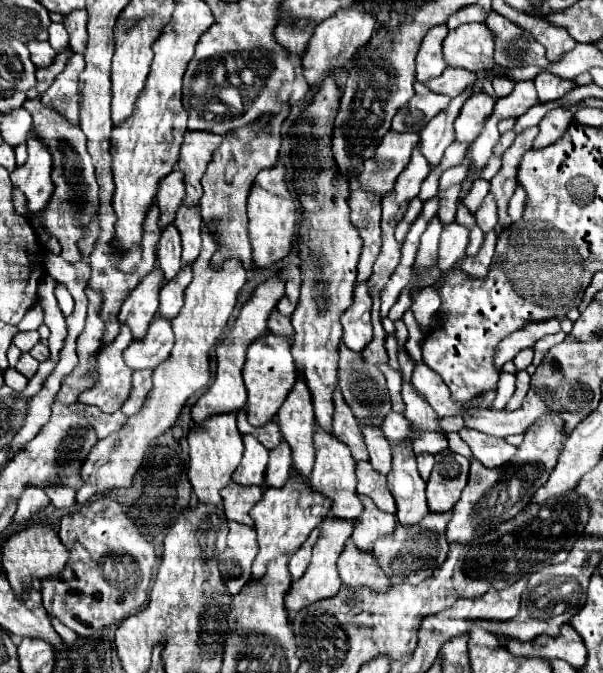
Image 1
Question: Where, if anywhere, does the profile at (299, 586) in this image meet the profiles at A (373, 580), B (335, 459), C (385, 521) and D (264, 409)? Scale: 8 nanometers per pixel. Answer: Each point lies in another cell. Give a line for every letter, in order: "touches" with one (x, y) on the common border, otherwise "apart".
A: touches (336, 564)
B: touches (341, 519)
C: touches (352, 531)
D: apart

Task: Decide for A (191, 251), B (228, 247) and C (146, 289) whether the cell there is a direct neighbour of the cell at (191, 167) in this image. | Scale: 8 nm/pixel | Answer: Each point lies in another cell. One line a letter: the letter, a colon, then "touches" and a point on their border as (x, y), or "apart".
A: touches (190, 205)
B: touches (206, 168)
C: apart

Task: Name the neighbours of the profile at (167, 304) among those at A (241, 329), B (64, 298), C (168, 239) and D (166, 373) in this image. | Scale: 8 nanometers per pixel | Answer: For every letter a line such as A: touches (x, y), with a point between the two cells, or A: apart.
A: apart
B: apart
C: touches (175, 275)
D: touches (184, 292)

